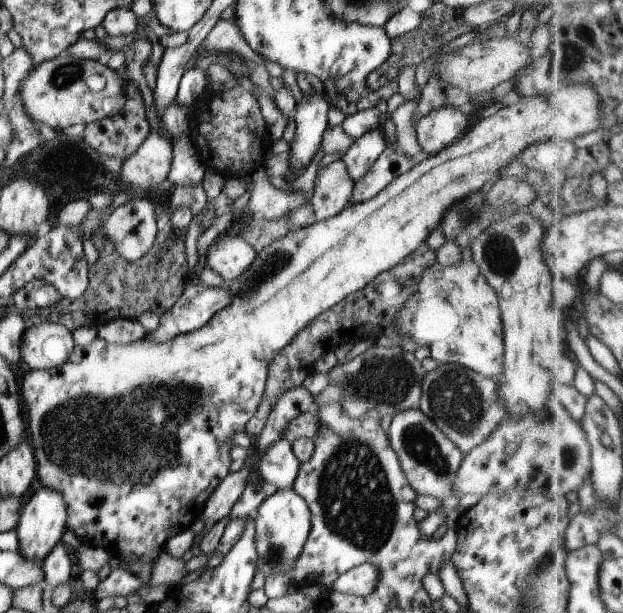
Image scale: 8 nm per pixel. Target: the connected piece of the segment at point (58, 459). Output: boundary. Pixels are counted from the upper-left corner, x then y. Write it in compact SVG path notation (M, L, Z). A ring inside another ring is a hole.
M569 81L553 86L557 89L551 91L549 95L520 96L519 102L515 105L505 104L499 109L487 112L484 116L477 117L470 128L455 143L439 153L418 159L409 171L398 175L375 197L361 201L361 203L350 203L337 215L329 217L329 219L316 220L312 225L306 227L294 229L285 237L279 237L273 243L269 243L267 247L260 249L255 261L249 265L249 269L227 285L233 295L231 305L225 311L219 311L201 329L187 335L180 335L167 343L155 343L151 339L142 338L131 343L116 344L97 336L89 345L76 345L69 355L69 359L63 365L51 367L51 369L27 371L23 375L23 379L19 381L20 397L25 417L27 417L28 442L33 448L36 459L37 480L43 488L61 493L61 497L65 500L65 507L67 507L66 529L73 531L82 545L104 549L111 555L119 553L121 557L133 555L135 561L129 563L129 571L133 571L133 575L137 575L137 579L141 579L141 584L147 585L151 579L153 563L165 550L167 541L173 535L191 529L193 521L201 518L208 497L211 497L217 486L231 473L229 467L232 459L229 452L235 446L234 437L238 433L246 432L247 423L255 415L255 410L259 407L265 393L268 367L275 355L279 354L286 345L289 345L289 341L305 325L309 325L313 319L317 319L317 315L332 308L348 295L361 291L365 286L371 284L380 273L389 271L405 257L411 255L422 243L426 243L432 231L441 225L441 221L445 219L445 211L449 211L449 207L453 207L453 203L465 199L467 195L481 193L483 187L490 183L494 177L500 177L500 174L505 171L505 167L509 163L513 163L518 155L521 155L521 151L525 151L531 143L541 143L541 141L550 139L555 139L555 141L563 139L563 141L579 143L583 135L601 130L603 121L605 121L605 99L597 87L593 87L589 83L569 83ZM561 86L564 87L563 91L559 89Z

